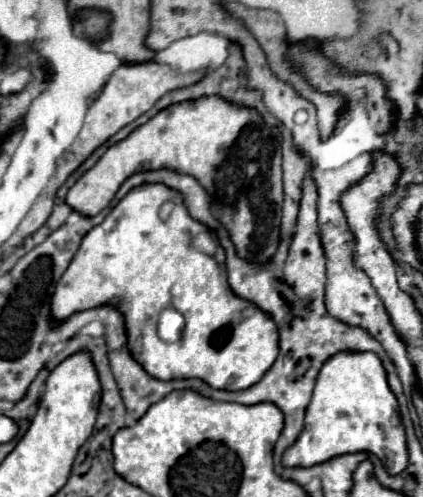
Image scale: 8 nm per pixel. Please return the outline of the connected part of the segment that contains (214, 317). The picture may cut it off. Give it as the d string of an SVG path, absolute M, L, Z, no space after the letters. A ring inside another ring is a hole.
M139 185L139 189L131 189L131 193L111 209L105 221L83 237L77 255L57 283L51 305L53 319L63 321L77 311L115 303L125 315L131 355L151 377L163 381L175 377L199 377L211 387L227 391L241 391L259 383L263 373L267 373L279 355L279 331L275 329L275 321L271 321L271 317L267 317L267 313L257 305L231 293L231 285L227 285L223 247L217 247L213 255L207 255L193 245L193 231L201 229L205 227L187 213L183 193L167 189L167 185ZM169 307L177 309L185 317L183 337L175 343L167 343L157 335L159 315Z

